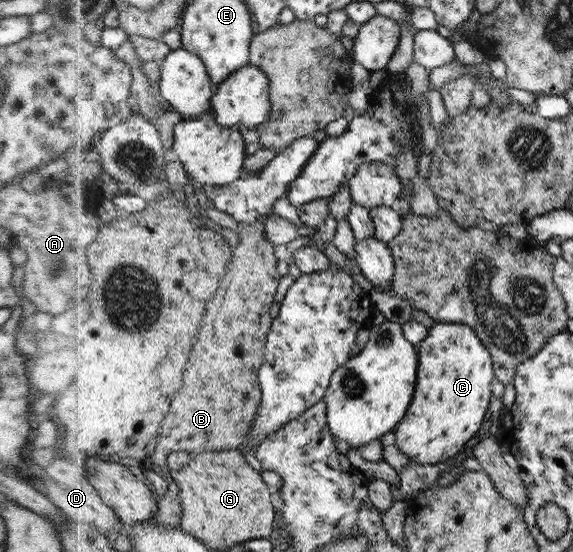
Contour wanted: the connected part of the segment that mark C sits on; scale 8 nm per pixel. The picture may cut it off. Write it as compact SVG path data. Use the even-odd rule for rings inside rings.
M435 323L429 327L429 335L419 344L419 373L417 374L415 397L408 407L408 413L395 429L397 447L413 463L435 465L457 456L463 445L483 429L485 411L491 399L491 357L484 342L476 335L474 328L458 323Z

